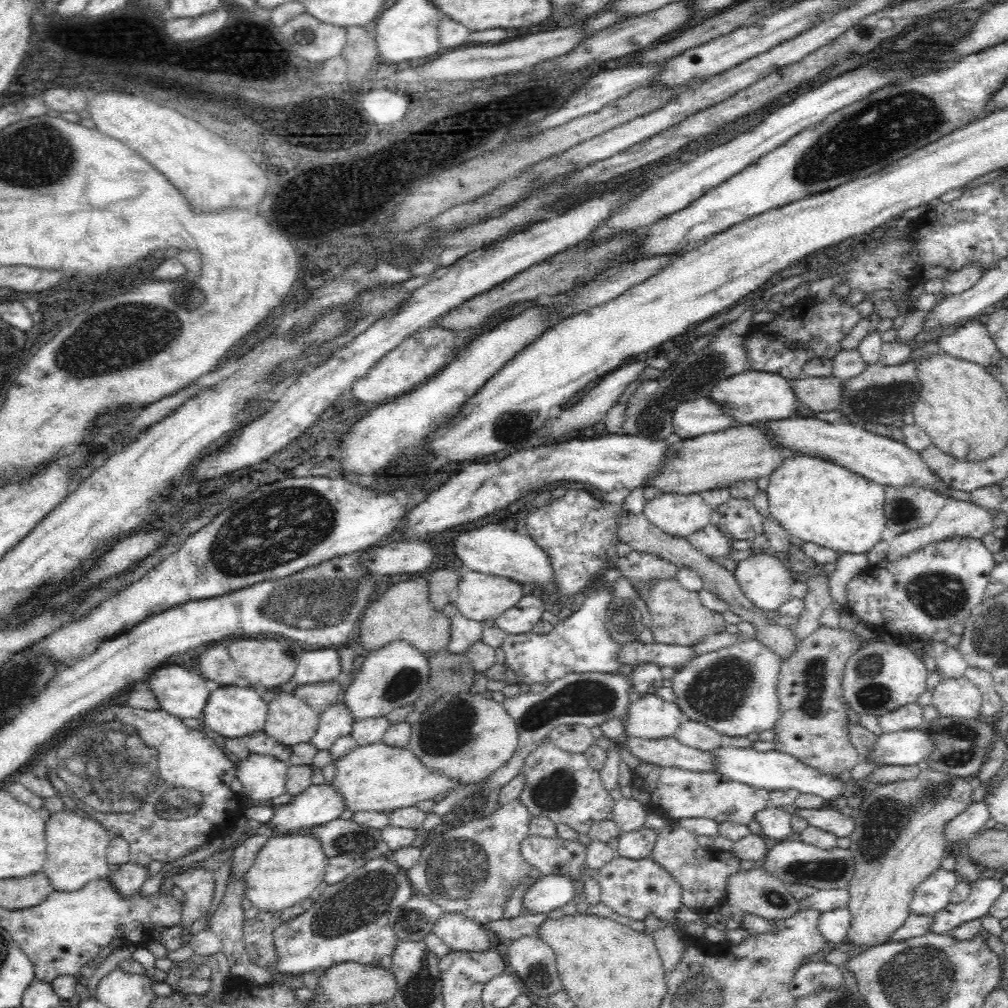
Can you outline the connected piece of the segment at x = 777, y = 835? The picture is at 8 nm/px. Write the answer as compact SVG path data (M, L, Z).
M766 806L754 814L754 822L758 822L762 834L774 840L794 837L791 814L780 806Z

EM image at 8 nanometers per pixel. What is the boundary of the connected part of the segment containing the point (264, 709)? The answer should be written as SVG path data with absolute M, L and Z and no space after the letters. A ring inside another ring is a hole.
M212 686L211 694L203 710L203 722L217 738L240 738L264 731L268 716L268 702L261 697L262 689L252 686ZM216 688L216 690L214 690Z

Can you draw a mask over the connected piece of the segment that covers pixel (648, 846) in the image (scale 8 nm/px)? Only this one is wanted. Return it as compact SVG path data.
M645 828L636 832L621 833L614 843L615 852L632 860L650 858L656 842L656 834Z

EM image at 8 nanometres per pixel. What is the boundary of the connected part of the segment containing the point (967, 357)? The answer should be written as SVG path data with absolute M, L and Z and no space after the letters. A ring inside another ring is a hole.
M965 321L952 334L942 337L940 352L963 361L988 365L997 347L984 322Z

